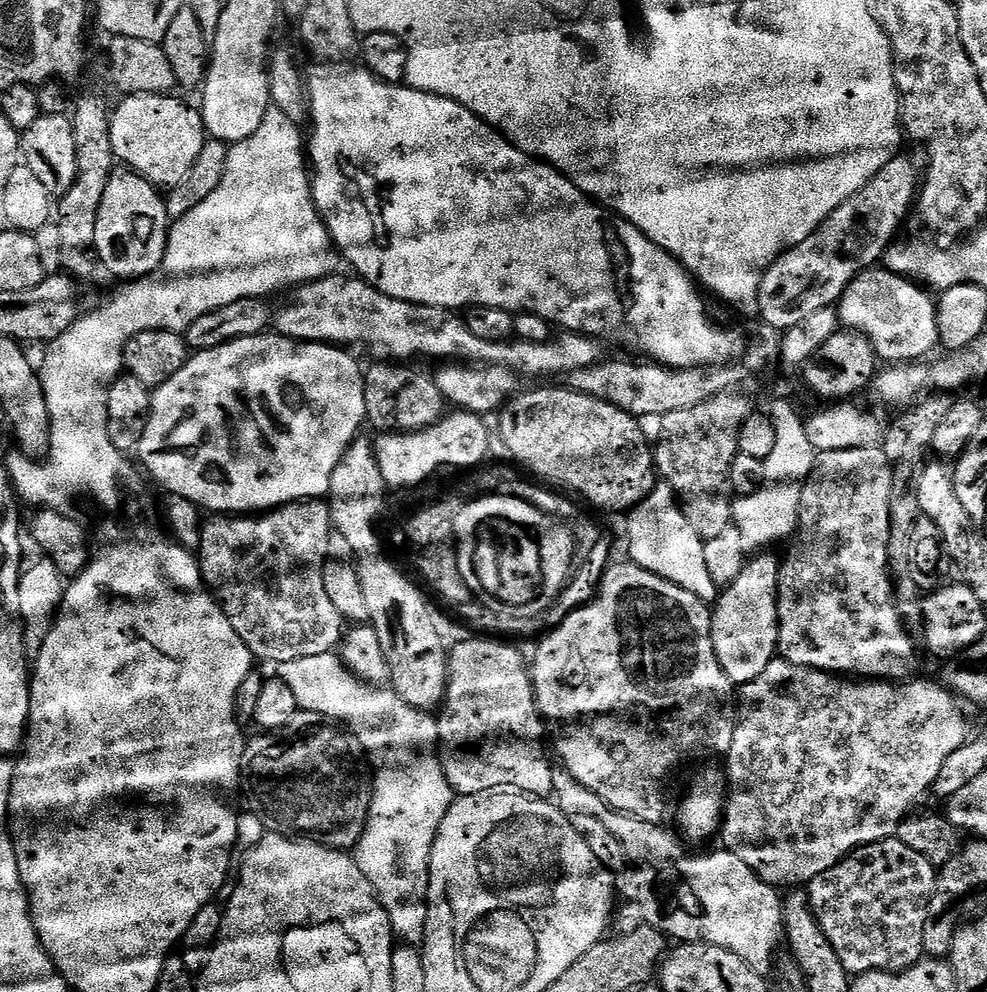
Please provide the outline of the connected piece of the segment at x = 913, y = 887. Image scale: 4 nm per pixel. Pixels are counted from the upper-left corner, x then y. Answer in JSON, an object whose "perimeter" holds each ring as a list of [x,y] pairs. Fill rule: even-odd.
{"perimeter":[[[899,838],[879,840],[854,849],[846,858],[830,866],[830,870],[810,881],[806,892],[815,906],[824,933],[836,947],[849,973],[905,972],[925,959],[926,930],[934,915],[932,900],[934,904],[938,896],[938,868],[930,857],[914,850],[906,841]]]}

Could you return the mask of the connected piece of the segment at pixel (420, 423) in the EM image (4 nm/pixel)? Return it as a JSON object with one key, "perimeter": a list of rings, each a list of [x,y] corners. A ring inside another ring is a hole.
{"perimeter":[[[391,362],[392,364],[376,364],[370,368],[368,380],[370,396],[374,408],[381,412],[396,430],[415,430],[428,428],[440,421],[446,412],[446,399],[435,375],[424,368],[415,368],[412,362]]]}

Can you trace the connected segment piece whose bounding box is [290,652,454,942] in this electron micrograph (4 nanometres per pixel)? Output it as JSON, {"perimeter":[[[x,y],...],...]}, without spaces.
{"perimeter":[[[332,652],[317,656],[302,656],[293,664],[296,665],[292,668],[290,679],[300,695],[301,705],[308,710],[330,714],[331,719],[336,722],[358,720],[361,728],[359,731],[367,747],[373,753],[376,751],[380,755],[381,762],[384,763],[384,769],[381,772],[379,769],[375,777],[376,795],[372,797],[372,813],[358,845],[358,861],[362,871],[374,883],[380,900],[391,918],[395,933],[399,937],[410,939],[407,940],[410,942],[423,941],[428,929],[431,908],[432,847],[435,845],[442,820],[446,818],[454,799],[454,789],[448,780],[445,761],[436,757],[436,743],[439,740],[441,743],[442,740],[441,721],[439,724],[428,713],[431,711],[417,706],[411,699],[403,700],[394,689],[384,688],[388,686],[373,686],[368,682],[363,684],[364,680],[339,655]]]}

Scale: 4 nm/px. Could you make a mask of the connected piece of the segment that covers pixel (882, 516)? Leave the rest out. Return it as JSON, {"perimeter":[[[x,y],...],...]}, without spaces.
{"perimeter":[[[880,446],[846,448],[819,453],[816,464],[801,490],[800,517],[798,531],[795,533],[796,545],[788,557],[783,557],[780,567],[780,598],[782,601],[782,623],[780,626],[780,645],[783,655],[793,664],[805,664],[808,668],[819,668],[833,674],[851,674],[856,678],[904,678],[916,668],[916,644],[896,609],[898,596],[894,591],[894,572],[892,563],[892,506],[897,491],[894,461]]]}

